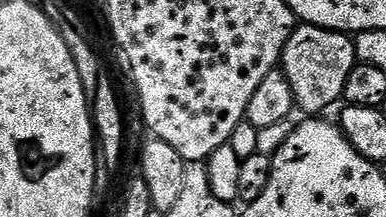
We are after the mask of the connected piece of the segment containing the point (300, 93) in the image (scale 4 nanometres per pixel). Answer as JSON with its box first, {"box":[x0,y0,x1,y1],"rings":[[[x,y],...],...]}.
{"box":[281,26,356,116],"rings":[[[296,26],[283,50],[281,69],[293,89],[295,106],[308,116],[327,113],[335,102],[343,99],[345,81],[353,73],[356,64],[355,40],[350,34],[330,31],[324,27]]]}

